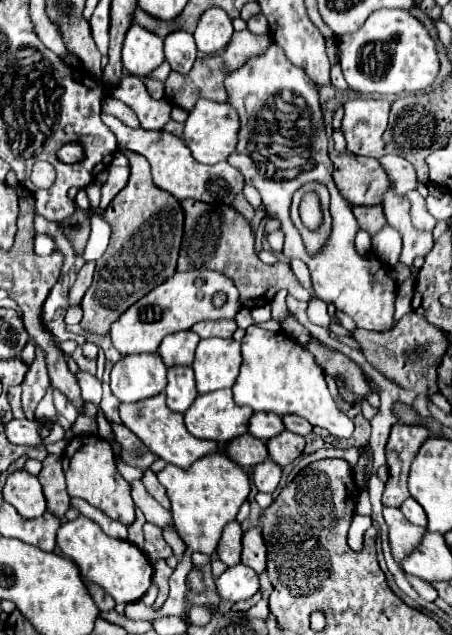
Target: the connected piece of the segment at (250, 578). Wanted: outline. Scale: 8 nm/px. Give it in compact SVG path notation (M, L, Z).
M236 564L230 566L220 578L216 578L216 588L222 600L238 602L252 598L260 590L260 582L258 582L258 574L252 568L244 564Z

